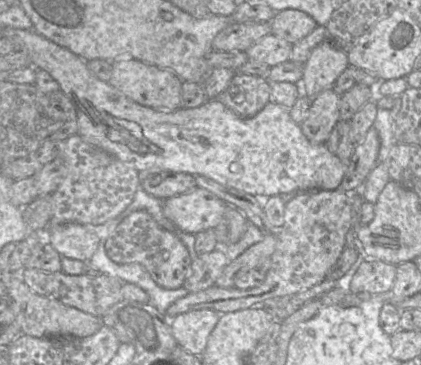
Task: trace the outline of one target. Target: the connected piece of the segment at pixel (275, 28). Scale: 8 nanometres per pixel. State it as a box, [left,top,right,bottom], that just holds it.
[270,9,317,44]

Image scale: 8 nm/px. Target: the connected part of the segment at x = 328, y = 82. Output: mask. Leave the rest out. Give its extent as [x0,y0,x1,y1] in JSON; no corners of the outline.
[301,41,349,99]

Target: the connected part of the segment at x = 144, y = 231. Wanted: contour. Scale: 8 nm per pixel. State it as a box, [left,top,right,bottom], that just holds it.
[105,210,192,289]

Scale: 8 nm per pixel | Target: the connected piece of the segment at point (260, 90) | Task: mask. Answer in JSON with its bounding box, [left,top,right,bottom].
[218,73,271,118]

